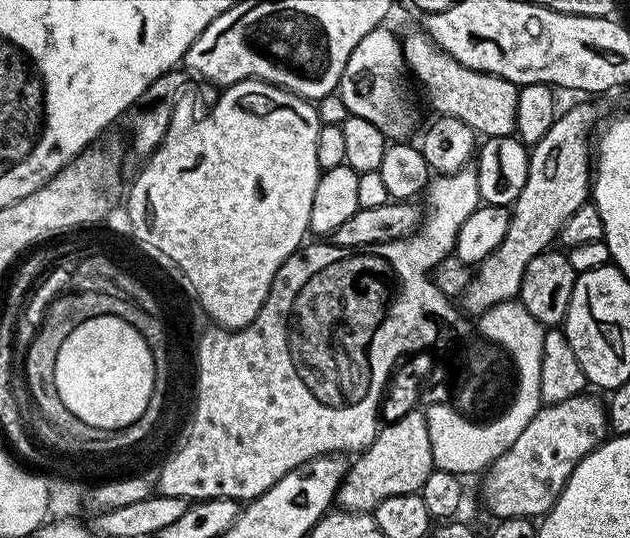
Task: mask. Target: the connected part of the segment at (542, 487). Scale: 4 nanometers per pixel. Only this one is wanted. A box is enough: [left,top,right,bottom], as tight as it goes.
[482,395,608,519]

